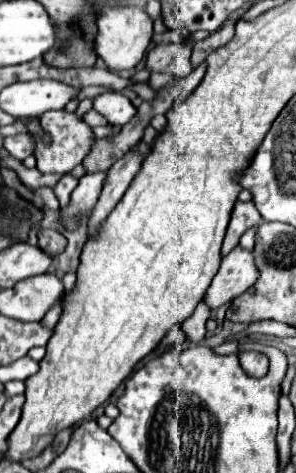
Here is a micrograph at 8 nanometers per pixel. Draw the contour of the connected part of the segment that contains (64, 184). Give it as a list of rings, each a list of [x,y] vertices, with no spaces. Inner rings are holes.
[[[64,174],[58,184],[53,188],[54,194],[60,202],[60,209],[69,204],[71,192],[78,184],[78,179],[72,178],[73,176]]]

